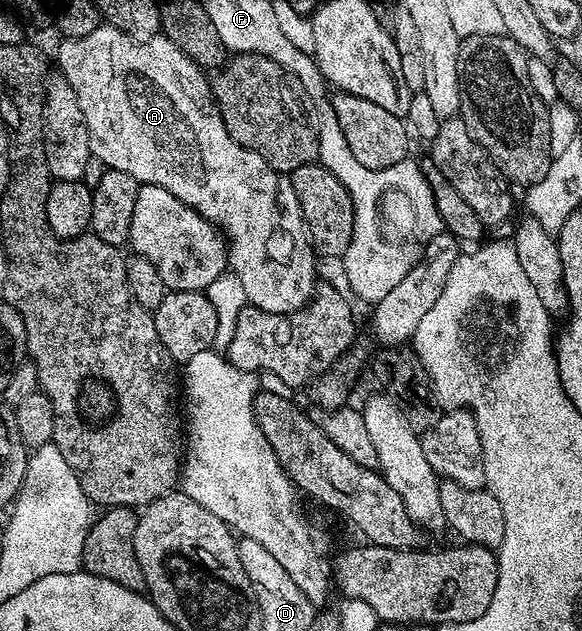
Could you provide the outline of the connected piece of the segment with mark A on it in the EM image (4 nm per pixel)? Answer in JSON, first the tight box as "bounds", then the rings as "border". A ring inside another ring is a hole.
{"bounds":[57,25,319,315],"border":[[[102,25],[87,33],[87,37],[62,38],[60,42],[57,63],[61,66],[60,74],[75,89],[75,97],[79,97],[79,109],[83,109],[87,121],[90,155],[103,161],[108,170],[131,173],[138,184],[159,185],[167,193],[175,193],[183,205],[195,209],[195,213],[218,228],[225,236],[228,266],[243,285],[252,306],[273,315],[290,315],[306,306],[315,294],[319,276],[313,268],[315,252],[303,241],[299,230],[298,212],[292,202],[281,203],[276,169],[267,165],[259,153],[241,147],[223,125],[206,72],[171,40],[133,39],[118,27]]]}

